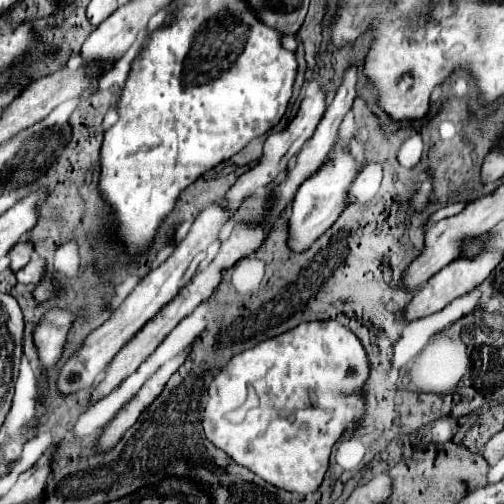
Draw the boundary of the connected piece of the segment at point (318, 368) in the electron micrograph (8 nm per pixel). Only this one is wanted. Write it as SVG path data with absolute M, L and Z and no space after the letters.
M309 321L309 323L301 323L295 329L283 333L279 337L273 337L271 341L263 341L263 343L251 347L251 349L245 349L239 355L233 355L229 359L229 363L211 379L211 383L207 387L207 401L205 401L205 409L203 409L203 421L201 421L205 437L217 449L227 453L237 465L247 467L249 471L253 471L255 475L259 475L267 483L271 483L271 485L275 485L279 489L291 491L291 493L311 495L311 493L315 493L321 487L321 483L325 479L325 473L329 469L329 455L331 455L333 445L343 437L343 433L347 433L351 427L359 427L363 423L363 419L365 419L367 397L365 397L363 389L365 389L367 379L369 379L369 373L371 373L371 365L369 365L369 359L367 359L367 351L363 347L363 343L359 341L359 337L349 327L341 325L339 321Z

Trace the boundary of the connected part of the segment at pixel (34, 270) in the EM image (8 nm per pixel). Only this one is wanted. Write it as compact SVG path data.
M37 259L33 263L27 263L23 269L19 269L15 275L17 275L17 281L19 283L39 283L41 277L43 277L43 271L45 271L45 261Z

